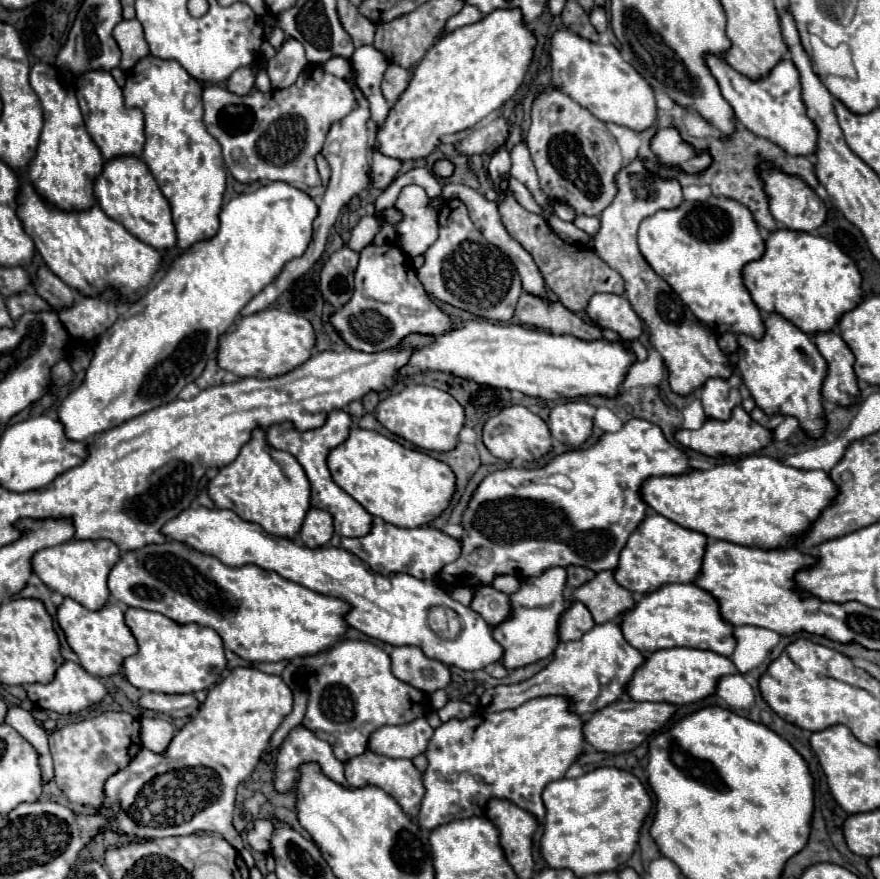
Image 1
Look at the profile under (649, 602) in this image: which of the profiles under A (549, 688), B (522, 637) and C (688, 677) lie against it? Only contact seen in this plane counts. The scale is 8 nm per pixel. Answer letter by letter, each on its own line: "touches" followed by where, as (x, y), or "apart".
A: touches (628, 641)
B: apart
C: touches (692, 648)

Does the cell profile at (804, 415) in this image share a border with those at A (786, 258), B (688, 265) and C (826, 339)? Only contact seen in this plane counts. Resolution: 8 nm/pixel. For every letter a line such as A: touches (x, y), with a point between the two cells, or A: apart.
A: touches (790, 322)
B: touches (754, 336)
C: touches (826, 366)

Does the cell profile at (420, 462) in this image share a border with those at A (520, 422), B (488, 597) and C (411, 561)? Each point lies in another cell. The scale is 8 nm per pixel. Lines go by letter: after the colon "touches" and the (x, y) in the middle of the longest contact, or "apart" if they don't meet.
A: apart
B: apart
C: touches (398, 526)

